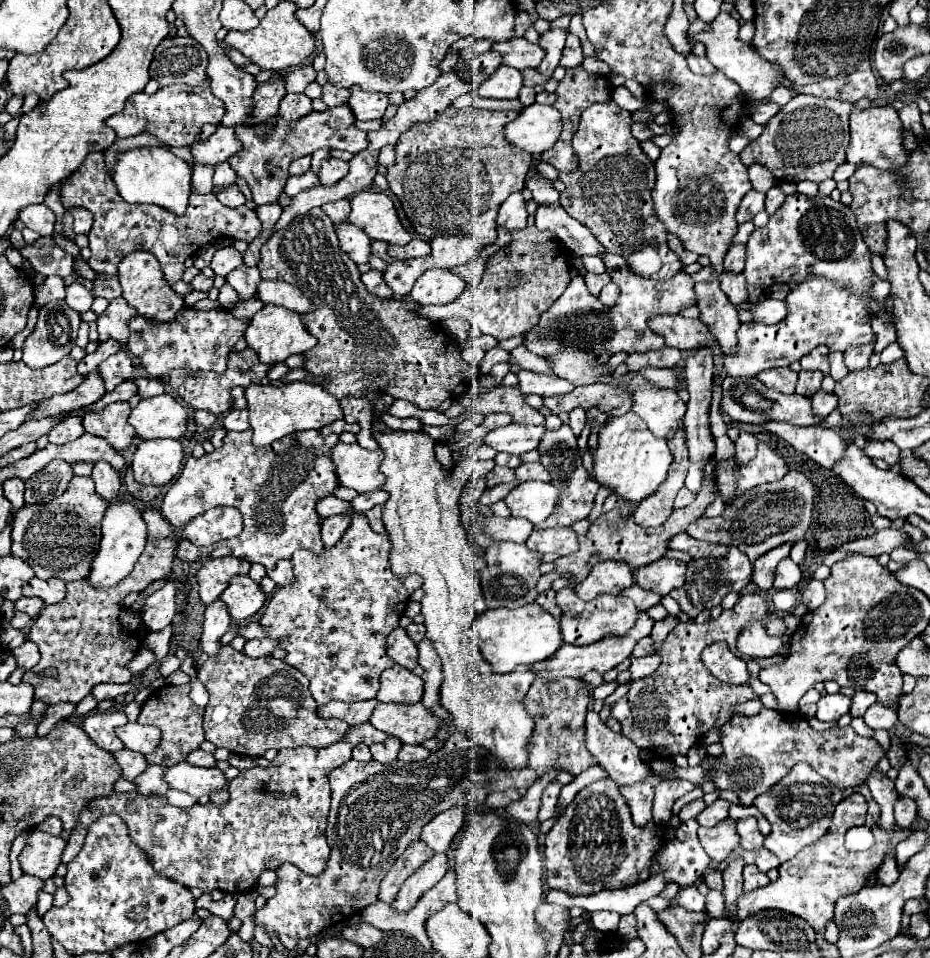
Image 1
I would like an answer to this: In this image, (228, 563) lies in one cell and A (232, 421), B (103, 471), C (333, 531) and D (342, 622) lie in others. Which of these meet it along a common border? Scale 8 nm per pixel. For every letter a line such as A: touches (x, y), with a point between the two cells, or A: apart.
A: apart
B: apart
C: apart
D: apart

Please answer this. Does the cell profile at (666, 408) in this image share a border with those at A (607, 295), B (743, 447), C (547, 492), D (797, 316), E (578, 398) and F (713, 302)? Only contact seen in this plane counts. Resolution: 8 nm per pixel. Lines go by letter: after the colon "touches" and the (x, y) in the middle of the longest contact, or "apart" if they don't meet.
A: apart
B: apart
C: apart
D: apart
E: touches (631, 395)
F: apart

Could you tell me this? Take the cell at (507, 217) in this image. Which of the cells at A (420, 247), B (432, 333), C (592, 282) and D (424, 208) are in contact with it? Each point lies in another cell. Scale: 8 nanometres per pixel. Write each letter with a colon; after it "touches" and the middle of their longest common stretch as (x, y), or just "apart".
A: apart
B: apart
C: apart
D: touches (502, 203)

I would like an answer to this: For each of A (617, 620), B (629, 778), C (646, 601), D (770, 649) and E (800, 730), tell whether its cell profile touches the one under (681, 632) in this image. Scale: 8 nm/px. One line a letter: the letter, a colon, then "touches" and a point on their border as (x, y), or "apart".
A: apart
B: touches (631, 740)
C: apart
D: touches (741, 632)
E: touches (727, 720)

